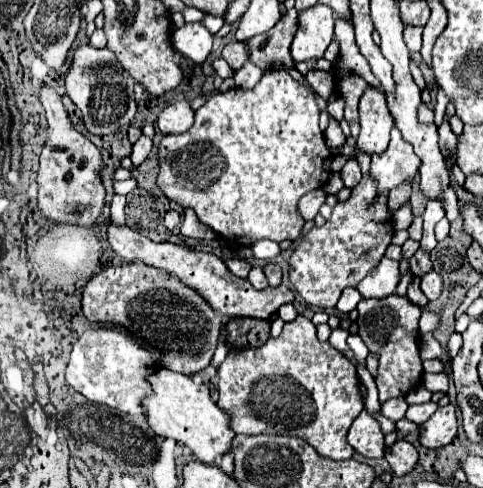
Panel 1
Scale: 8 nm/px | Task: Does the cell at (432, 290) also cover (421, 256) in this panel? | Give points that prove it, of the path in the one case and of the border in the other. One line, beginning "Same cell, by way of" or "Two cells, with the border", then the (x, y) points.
Two cells, with the border (421, 278), (428, 271), (433, 270)

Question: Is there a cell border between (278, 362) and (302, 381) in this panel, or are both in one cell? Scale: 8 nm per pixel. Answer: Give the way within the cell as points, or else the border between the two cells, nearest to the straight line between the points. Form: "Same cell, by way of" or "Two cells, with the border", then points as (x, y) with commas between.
Same cell, by way of (294, 365)

